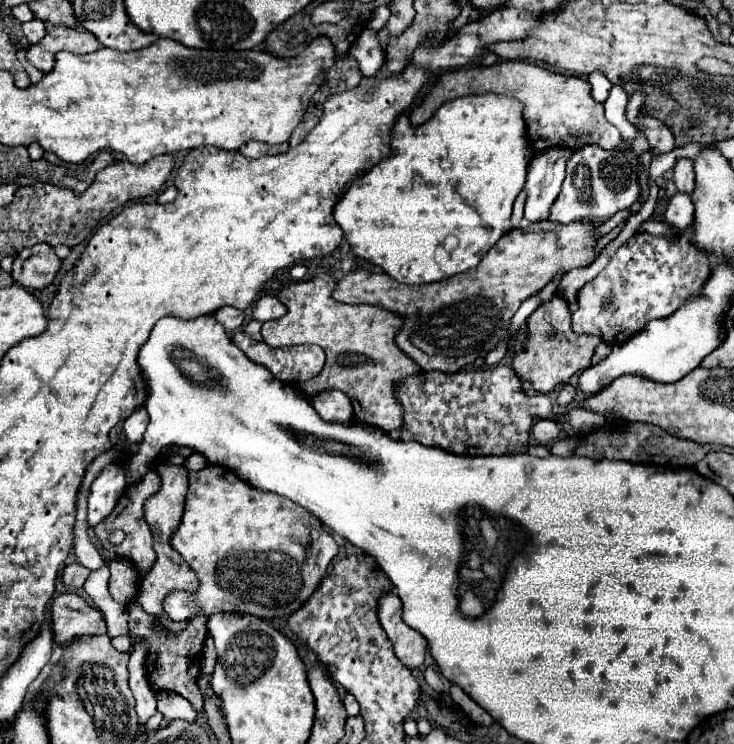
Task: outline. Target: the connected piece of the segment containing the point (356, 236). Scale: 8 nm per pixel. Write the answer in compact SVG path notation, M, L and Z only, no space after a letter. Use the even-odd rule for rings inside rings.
M484 93L484 95L470 95L470 97L458 97L454 101L448 101L446 105L442 105L432 117L430 121L426 121L424 125L412 127L408 123L406 113L400 113L394 121L392 127L392 141L390 141L390 155L386 159L382 159L378 165L374 165L366 175L358 177L350 189L346 191L346 195L336 203L334 207L334 219L336 223L342 227L354 255L370 261L372 265L380 267L384 273L390 275L392 279L396 279L398 283L408 283L408 285L420 285L420 283L434 283L434 281L442 281L448 279L452 275L464 273L468 269L474 269L480 259L488 253L488 249L504 235L512 229L510 223L510 213L512 213L512 203L516 199L516 195L522 191L524 181L526 181L526 169L528 163L534 155L534 149L530 149L530 141L526 137L526 125L522 121L522 105L518 105L518 101L514 101L514 97L498 97L494 93Z

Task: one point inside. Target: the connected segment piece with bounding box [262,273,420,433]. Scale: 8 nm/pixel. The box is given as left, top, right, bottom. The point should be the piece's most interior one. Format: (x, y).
(362, 360)

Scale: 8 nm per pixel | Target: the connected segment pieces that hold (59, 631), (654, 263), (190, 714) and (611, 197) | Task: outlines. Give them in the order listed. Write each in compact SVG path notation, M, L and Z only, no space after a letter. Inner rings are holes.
M64 593L52 603L52 635L58 645L70 643L80 635L104 635L106 623L98 609L90 607L80 595Z
M648 233L632 235L626 245L620 245L618 251L610 257L608 265L584 285L578 293L580 309L572 315L572 329L576 333L588 333L598 335L602 341L610 345L626 343L632 335L636 335L648 321L652 319L664 319L674 313L688 297L694 297L700 293L700 287L710 277L710 263L708 255L702 253L698 247L692 245L690 237L676 235L676 237L656 237Z
M170 691L158 693L158 711L168 723L176 719L182 719L182 721L196 719L196 711L192 709L192 705L184 697L178 697L176 693L170 693Z
M588 145L586 149L574 151L574 155L568 159L566 179L558 199L550 209L550 221L604 223L614 213L628 209L634 201L638 201L640 193L642 187L638 175L632 171L632 161L626 153L614 149L598 149L598 145Z

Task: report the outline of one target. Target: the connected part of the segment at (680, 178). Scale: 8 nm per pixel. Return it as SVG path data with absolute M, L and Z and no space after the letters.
M678 159L676 167L674 167L674 185L678 191L682 193L692 193L694 189L694 167L690 159Z

